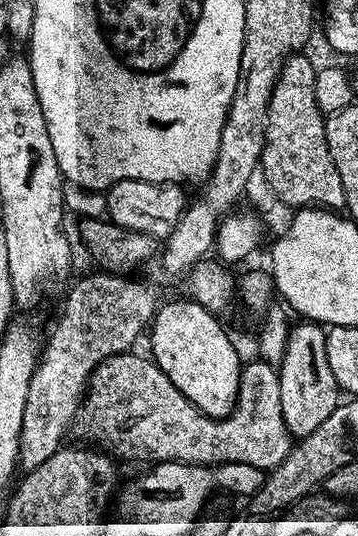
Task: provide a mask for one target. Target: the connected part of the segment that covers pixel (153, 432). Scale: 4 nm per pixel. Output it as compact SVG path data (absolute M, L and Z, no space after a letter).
M128 350L119 352L116 356L110 356L105 362L101 362L96 368L95 373L91 375L86 393L80 403L79 411L75 413L73 421L74 427L79 427L79 432L84 436L84 441L90 442L92 445L98 446L100 449L106 450L108 453L114 454L116 457L124 456L127 460L151 460L150 462L178 462L180 464L201 464L204 466L218 466L221 464L247 464L250 468L256 470L270 470L277 467L283 459L287 457L288 452L293 447L293 437L287 431L287 427L283 425L283 415L281 414L281 398L279 397L279 374L276 365L266 364L264 360L258 358L252 359L252 364L244 363L239 374L239 393L237 394L237 402L235 408L230 414L222 418L212 418L204 416L202 412L197 410L197 406L193 406L189 402L189 398L185 398L181 394L181 390L177 390L173 386L173 382L169 382L169 378L159 367L155 365L154 360L146 355L138 356L138 351Z

